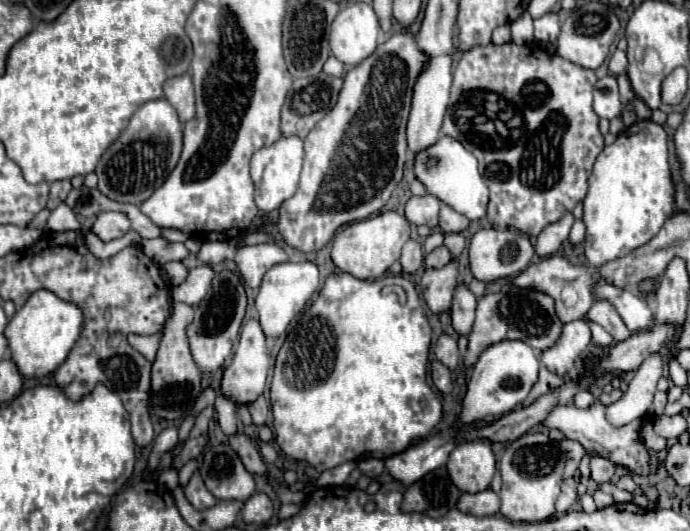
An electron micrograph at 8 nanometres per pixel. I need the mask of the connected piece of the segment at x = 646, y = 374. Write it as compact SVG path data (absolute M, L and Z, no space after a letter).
M651 353L635 371L635 377L629 383L625 395L619 401L607 405L605 415L619 417L619 427L645 417L655 395L655 385L661 375L663 375L663 357L659 353Z

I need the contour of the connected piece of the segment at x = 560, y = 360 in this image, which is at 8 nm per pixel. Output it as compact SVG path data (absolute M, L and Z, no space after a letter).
M573 321L563 325L561 339L557 341L555 347L543 351L541 361L549 371L557 375L565 375L575 367L577 357L585 353L589 345L591 345L589 325L585 321Z

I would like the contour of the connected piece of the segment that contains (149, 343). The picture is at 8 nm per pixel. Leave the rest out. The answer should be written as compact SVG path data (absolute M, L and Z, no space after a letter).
M157 331L155 335L149 335L149 337L135 337L131 335L129 341L133 343L133 347L137 347L149 361L155 359L155 353L157 353L157 347L159 347L159 341L161 341L161 335L163 331Z

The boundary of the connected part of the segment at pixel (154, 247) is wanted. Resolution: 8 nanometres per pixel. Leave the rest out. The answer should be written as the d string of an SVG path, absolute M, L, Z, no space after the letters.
M161 237L143 239L141 251L145 251L145 255L149 255L159 265L165 265L169 261L183 261L189 255L189 251L183 243L167 243Z

